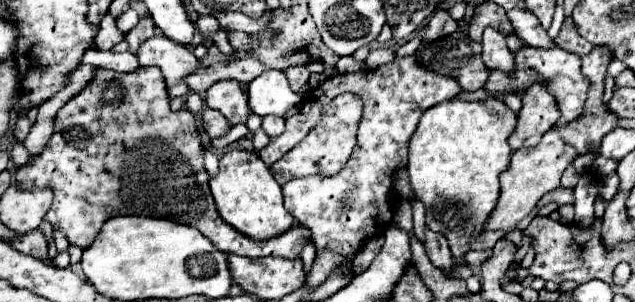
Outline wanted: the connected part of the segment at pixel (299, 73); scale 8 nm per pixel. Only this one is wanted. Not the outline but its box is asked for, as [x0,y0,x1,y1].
[285,66,311,94]

